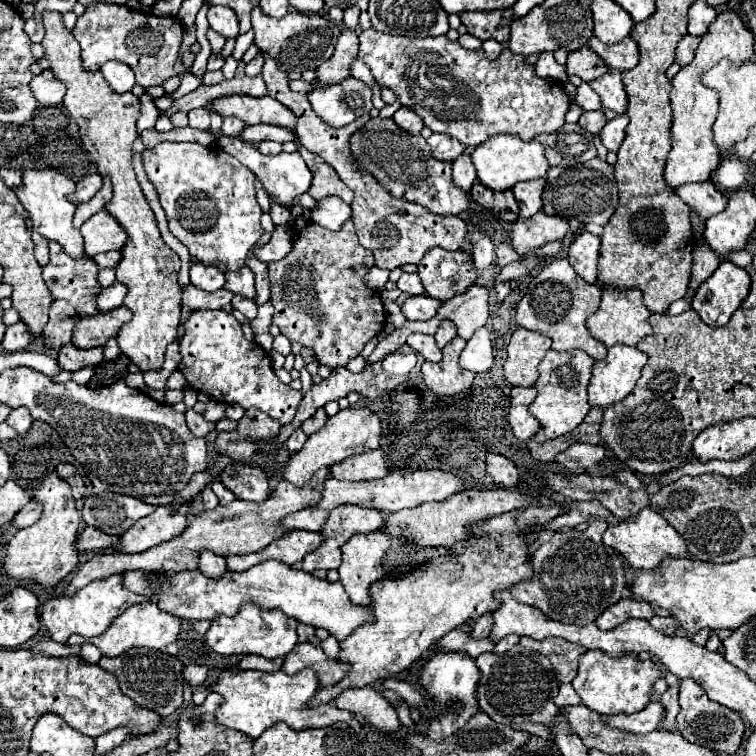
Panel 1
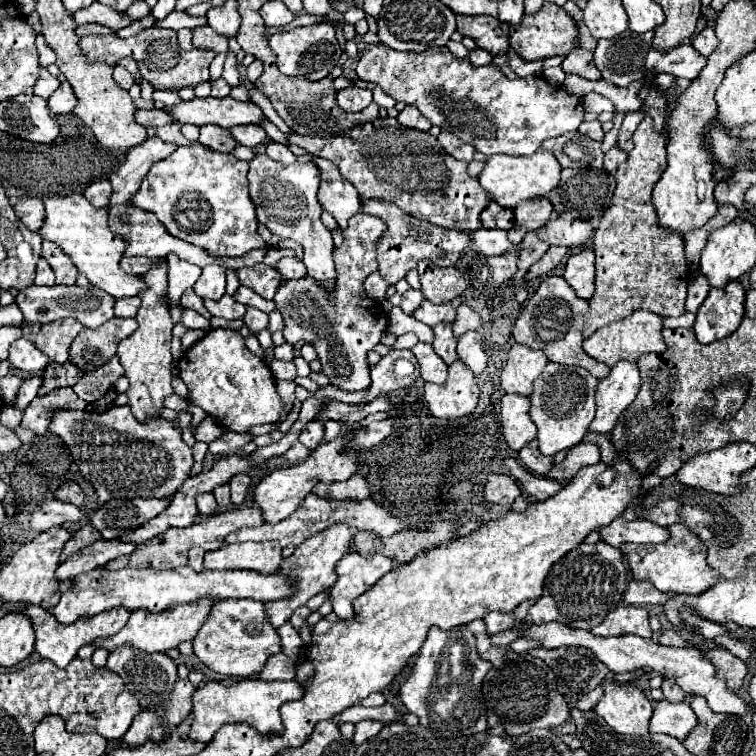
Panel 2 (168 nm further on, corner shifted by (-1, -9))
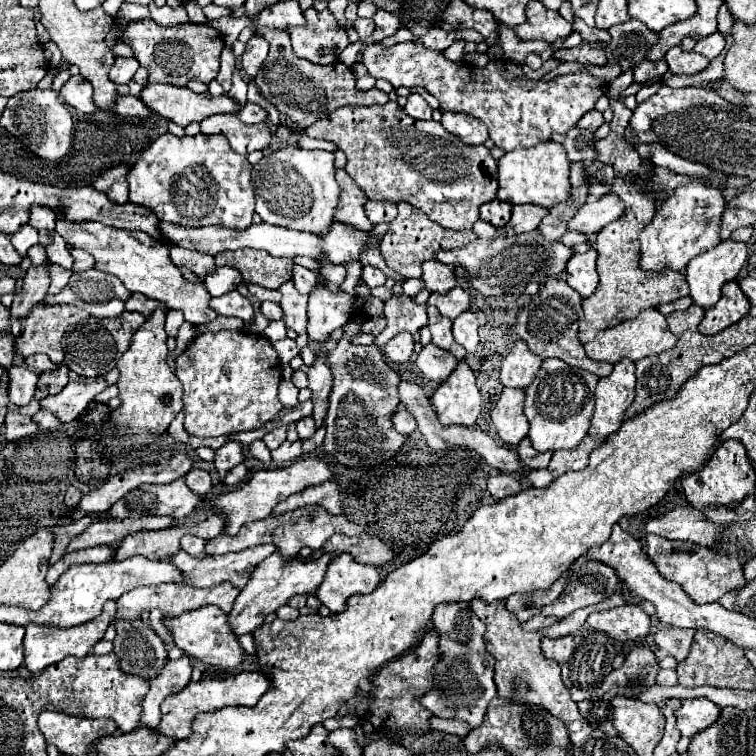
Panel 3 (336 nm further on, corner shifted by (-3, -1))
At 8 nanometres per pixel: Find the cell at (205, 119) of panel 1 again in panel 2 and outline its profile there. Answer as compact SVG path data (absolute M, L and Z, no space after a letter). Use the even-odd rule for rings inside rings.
M203 125L199 131L201 131L199 143L209 149L215 149L221 153L231 153L233 147L237 145L237 141L229 135L229 131L219 125Z

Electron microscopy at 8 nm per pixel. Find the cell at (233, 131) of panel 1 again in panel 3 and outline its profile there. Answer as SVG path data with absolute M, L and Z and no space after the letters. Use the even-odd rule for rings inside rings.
M245 103L243 109L239 111L239 119L245 125L255 125L255 123L261 123L267 119L267 111L257 103Z

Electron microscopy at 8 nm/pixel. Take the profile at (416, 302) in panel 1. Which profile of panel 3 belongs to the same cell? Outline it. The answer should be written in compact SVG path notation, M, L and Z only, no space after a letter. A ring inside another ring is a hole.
M453 287L453 289L451 289L449 293L445 293L445 295L441 295L441 293L431 293L427 305L435 305L435 307L441 311L441 315L445 315L445 317L449 317L449 319L455 319L455 317L459 317L463 311L469 309L469 301L471 301L471 297L469 297L469 293L467 293L465 289Z

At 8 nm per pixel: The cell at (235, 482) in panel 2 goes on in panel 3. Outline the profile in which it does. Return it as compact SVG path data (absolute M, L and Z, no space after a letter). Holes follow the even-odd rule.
M241 463L241 465L233 467L233 469L223 477L223 483L229 485L229 487L237 487L237 485L245 479L245 473L247 473L247 469L245 469L245 465Z

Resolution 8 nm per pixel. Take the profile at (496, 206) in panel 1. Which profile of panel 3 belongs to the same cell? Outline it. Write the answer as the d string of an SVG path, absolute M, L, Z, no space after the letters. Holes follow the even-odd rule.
M499 199L495 201L489 201L481 207L481 219L491 223L493 227L505 227L507 221L511 217L511 205L509 203L503 203Z

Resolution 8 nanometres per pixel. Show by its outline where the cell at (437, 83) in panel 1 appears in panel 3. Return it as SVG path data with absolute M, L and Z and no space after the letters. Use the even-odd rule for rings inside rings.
M397 43L393 47L383 45L369 45L363 51L363 63L375 79L387 79L395 89L399 87L423 87L431 95L435 95L441 101L441 111L457 111L457 113L469 113L483 121L489 129L491 139L497 147L505 151L513 151L517 147L535 147L543 141L549 141L553 133L567 133L577 125L577 121L595 107L597 99L605 95L607 81L593 77L589 71L577 71L559 75L551 81L531 81L525 77L521 65L509 61L509 59L497 59L489 61L487 67L475 67L475 65L463 65L463 63L451 63L443 57L441 51L431 51L417 43Z

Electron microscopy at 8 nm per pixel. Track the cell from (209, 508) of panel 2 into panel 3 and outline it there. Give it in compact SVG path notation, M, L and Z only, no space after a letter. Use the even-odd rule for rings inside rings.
M191 469L185 475L185 483L189 485L189 489L197 495L205 495L207 491L211 491L211 477L207 471L203 469Z

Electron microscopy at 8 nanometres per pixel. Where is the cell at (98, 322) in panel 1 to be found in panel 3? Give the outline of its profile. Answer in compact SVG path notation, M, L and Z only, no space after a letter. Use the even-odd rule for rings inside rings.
M123 311L115 319L95 319L95 317L83 319L65 335L65 361L63 363L83 377L103 375L115 367L117 359L125 353L127 345L131 343L133 333L143 323L145 323L145 317L131 311Z

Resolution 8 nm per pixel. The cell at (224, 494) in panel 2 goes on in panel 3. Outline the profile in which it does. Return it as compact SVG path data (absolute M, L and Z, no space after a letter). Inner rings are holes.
M231 441L225 447L215 451L215 467L217 467L221 477L227 473L227 469L239 465L241 461L243 461L243 451L241 451L241 443L239 441Z

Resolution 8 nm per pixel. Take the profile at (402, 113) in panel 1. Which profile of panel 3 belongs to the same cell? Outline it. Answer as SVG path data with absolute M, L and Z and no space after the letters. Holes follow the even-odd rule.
M411 93L407 97L407 105L405 111L413 117L413 119L431 119L433 109L429 107L429 103L419 95L419 93Z

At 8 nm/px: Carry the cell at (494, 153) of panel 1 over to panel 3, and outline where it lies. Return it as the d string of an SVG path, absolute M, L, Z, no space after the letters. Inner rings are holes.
M547 141L529 149L513 149L499 159L497 199L511 205L539 205L551 209L553 205L567 201L569 195L569 159L559 143Z

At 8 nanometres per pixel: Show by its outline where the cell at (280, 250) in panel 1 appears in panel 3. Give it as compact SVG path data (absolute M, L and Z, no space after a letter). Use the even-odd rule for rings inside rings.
M295 265L293 269L293 281L295 281L295 287L299 293L303 295L309 295L311 293L311 287L317 285L317 273L301 267L301 265Z

